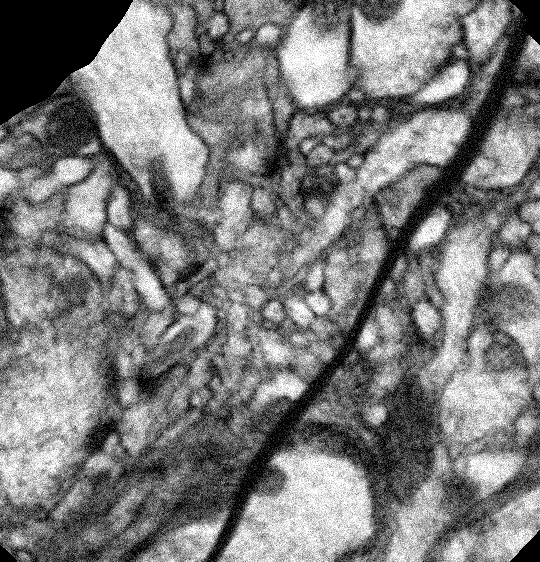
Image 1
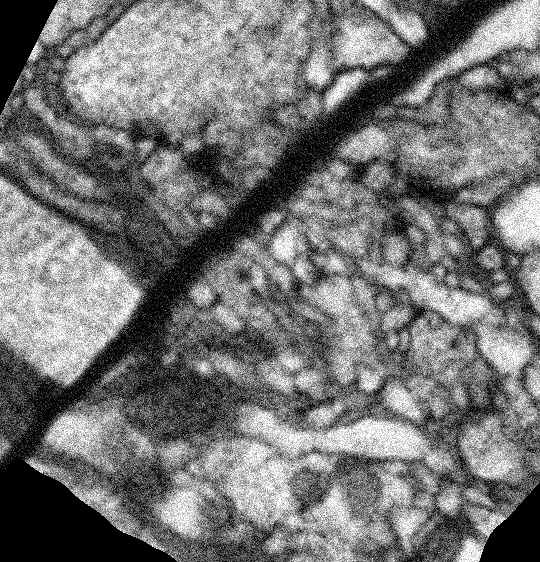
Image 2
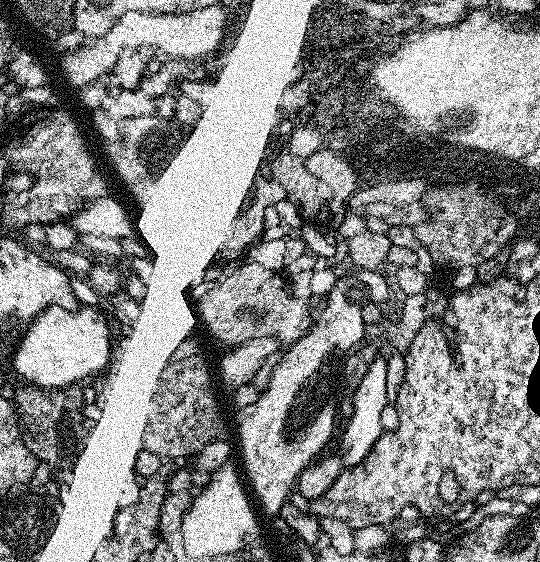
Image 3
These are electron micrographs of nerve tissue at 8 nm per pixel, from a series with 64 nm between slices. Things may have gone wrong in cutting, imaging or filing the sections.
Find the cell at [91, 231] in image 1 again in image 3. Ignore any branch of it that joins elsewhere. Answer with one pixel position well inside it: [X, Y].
[485, 421]

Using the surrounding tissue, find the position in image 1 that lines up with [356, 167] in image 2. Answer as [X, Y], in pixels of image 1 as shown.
[254, 221]

